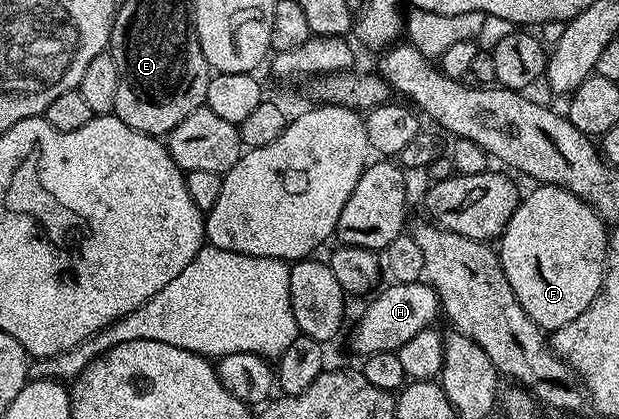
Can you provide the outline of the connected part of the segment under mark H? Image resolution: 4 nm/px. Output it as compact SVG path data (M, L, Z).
M416 280L410 284L390 283L390 288L382 287L377 297L361 312L361 321L353 332L353 348L361 358L380 352L396 352L410 338L415 338L419 330L430 327L439 316L440 300L436 290Z

